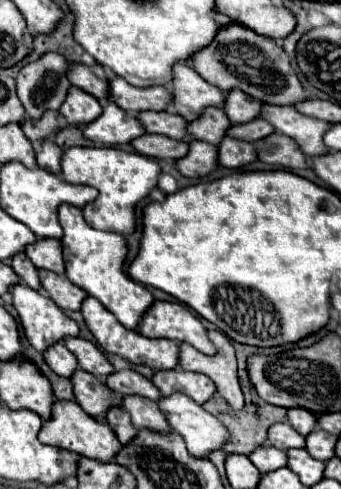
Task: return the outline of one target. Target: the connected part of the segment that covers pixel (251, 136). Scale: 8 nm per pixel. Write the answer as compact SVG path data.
M257 119L257 121L251 121L249 125L233 125L229 129L229 137L235 137L235 139L241 139L241 141L249 141L249 143L255 143L259 139L265 139L269 135L273 135L275 129L273 125L269 125L267 121L263 119Z

